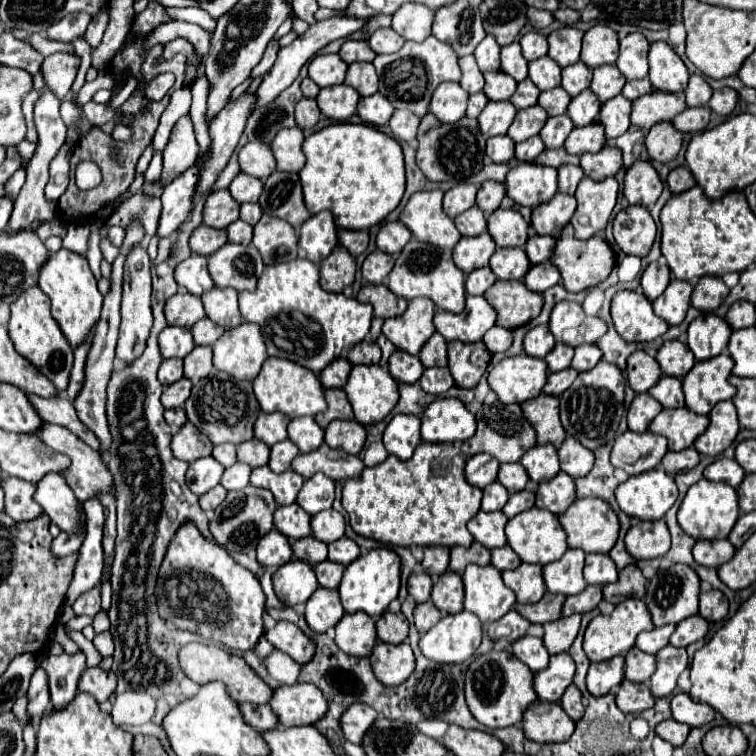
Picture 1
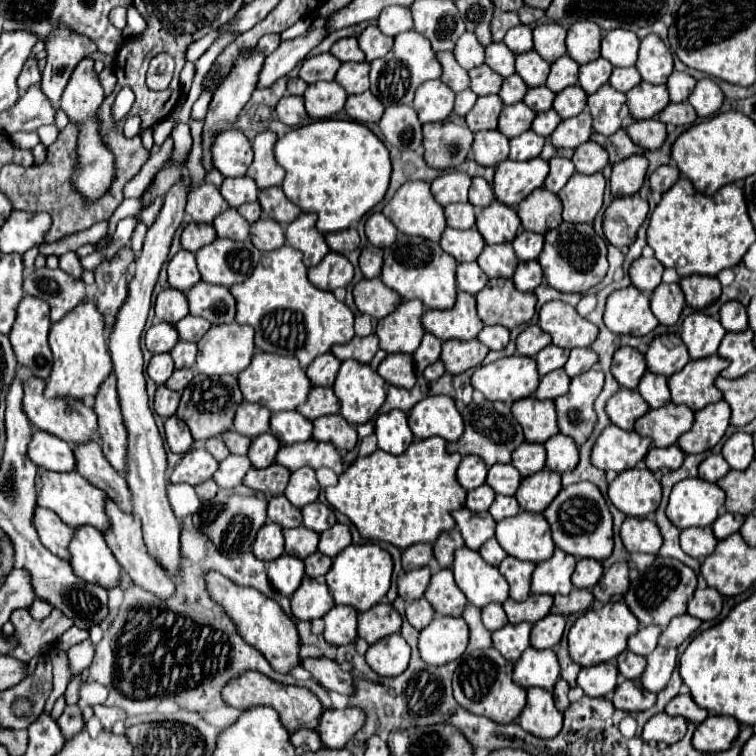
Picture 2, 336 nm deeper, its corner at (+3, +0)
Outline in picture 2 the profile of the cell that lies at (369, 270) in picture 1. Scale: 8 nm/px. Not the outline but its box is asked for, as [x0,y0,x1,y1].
[358,245,382,279]

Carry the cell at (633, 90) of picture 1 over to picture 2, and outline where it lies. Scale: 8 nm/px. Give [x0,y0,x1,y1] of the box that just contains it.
[610,67,642,91]

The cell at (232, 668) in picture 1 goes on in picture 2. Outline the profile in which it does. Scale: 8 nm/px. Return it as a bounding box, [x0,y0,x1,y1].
[222,671,324,733]

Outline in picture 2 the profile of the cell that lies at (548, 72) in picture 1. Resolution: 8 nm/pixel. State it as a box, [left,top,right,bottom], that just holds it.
[516,51,550,87]

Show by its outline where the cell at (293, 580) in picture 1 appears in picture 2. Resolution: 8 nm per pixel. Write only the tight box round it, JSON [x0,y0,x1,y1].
[268,555,304,597]

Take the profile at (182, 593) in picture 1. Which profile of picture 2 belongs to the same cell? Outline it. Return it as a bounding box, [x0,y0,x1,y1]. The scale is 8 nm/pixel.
[206,571,300,675]

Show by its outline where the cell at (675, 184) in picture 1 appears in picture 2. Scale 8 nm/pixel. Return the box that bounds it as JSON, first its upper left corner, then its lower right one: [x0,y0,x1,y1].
[650,165,680,197]

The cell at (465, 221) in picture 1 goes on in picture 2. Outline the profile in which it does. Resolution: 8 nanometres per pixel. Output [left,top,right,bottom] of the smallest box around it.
[444,203,476,229]

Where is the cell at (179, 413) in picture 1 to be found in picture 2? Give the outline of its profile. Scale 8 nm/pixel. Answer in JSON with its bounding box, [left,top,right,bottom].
[154,385,180,419]

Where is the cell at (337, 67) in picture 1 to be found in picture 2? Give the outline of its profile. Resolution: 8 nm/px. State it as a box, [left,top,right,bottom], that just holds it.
[300,53,340,83]

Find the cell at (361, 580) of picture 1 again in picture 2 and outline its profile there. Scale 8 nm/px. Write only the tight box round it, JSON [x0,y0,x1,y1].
[326,543,392,611]

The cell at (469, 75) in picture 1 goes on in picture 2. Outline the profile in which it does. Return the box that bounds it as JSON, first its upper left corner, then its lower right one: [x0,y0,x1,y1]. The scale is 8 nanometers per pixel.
[436,51,470,93]

